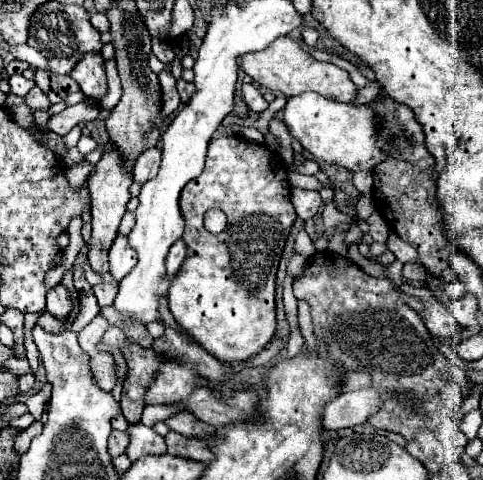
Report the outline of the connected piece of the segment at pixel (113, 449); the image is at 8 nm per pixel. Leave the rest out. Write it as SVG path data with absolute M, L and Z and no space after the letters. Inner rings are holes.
M113 431L113 433L109 435L109 453L111 453L113 457L125 453L127 445L129 445L129 435L127 435L127 433Z

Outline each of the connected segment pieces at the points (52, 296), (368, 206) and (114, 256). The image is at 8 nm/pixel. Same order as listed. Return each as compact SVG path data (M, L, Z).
M61 283L51 287L51 291L47 293L47 311L57 319L65 319L71 313L71 309L73 309L71 289L67 289Z
M361 195L361 197L359 197L359 203L357 203L357 207L355 207L355 209L357 209L357 219L367 221L367 219L369 219L369 215L375 211L371 195Z
M117 235L115 243L111 245L109 265L111 265L111 271L109 271L109 273L111 273L117 281L121 281L121 279L137 265L135 251L129 247L127 235Z

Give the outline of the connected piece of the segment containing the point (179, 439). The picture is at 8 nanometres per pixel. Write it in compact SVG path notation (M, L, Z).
M167 433L165 443L167 443L169 455L179 455L179 457L187 457L203 463L209 463L211 459L215 459L215 455L211 455L211 447L199 439L187 439L179 433Z

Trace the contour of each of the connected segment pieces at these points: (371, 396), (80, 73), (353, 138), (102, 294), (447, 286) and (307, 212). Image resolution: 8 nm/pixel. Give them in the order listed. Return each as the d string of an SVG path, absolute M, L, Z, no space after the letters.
M359 389L349 393L339 393L335 399L323 405L321 425L325 431L329 429L345 429L351 425L365 423L381 403L381 393L375 389Z
M85 55L77 67L73 69L71 77L77 81L81 91L91 99L101 99L107 93L107 79L105 79L105 65L101 55Z
M307 91L287 101L283 123L289 127L291 135L303 145L303 149L319 161L341 165L353 173L371 171L377 163L383 161L383 151L379 151L377 145L373 105L339 103Z
M99 283L93 287L93 293L97 297L99 307L107 307L113 303L115 295L117 295L117 285L109 285L109 283Z
M453 280L449 283L443 283L444 291L449 298L462 297L466 290L462 288L462 283L459 280Z
M293 187L291 203L301 219L311 219L317 213L317 209L321 207L321 195L319 195L319 191L307 191L307 189Z

